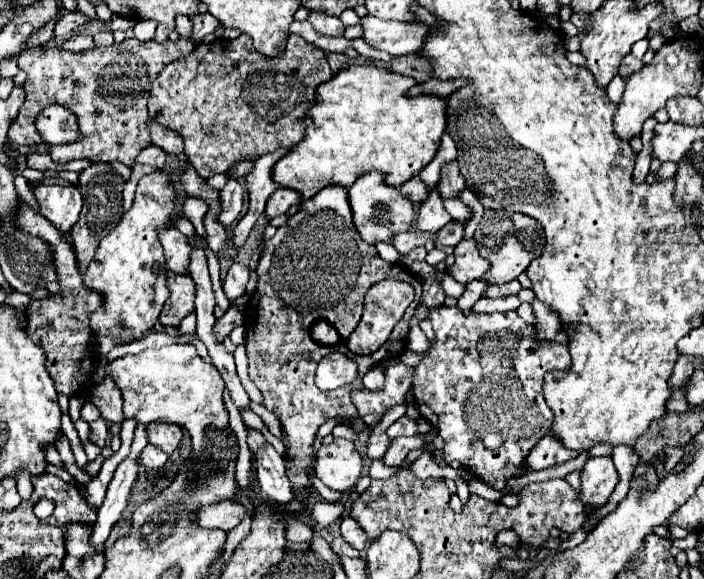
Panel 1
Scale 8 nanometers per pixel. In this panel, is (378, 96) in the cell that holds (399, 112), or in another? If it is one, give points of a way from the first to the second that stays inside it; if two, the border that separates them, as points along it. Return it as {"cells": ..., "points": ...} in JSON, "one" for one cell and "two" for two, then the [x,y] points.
{"cells":"one","points":[[387,105]]}

